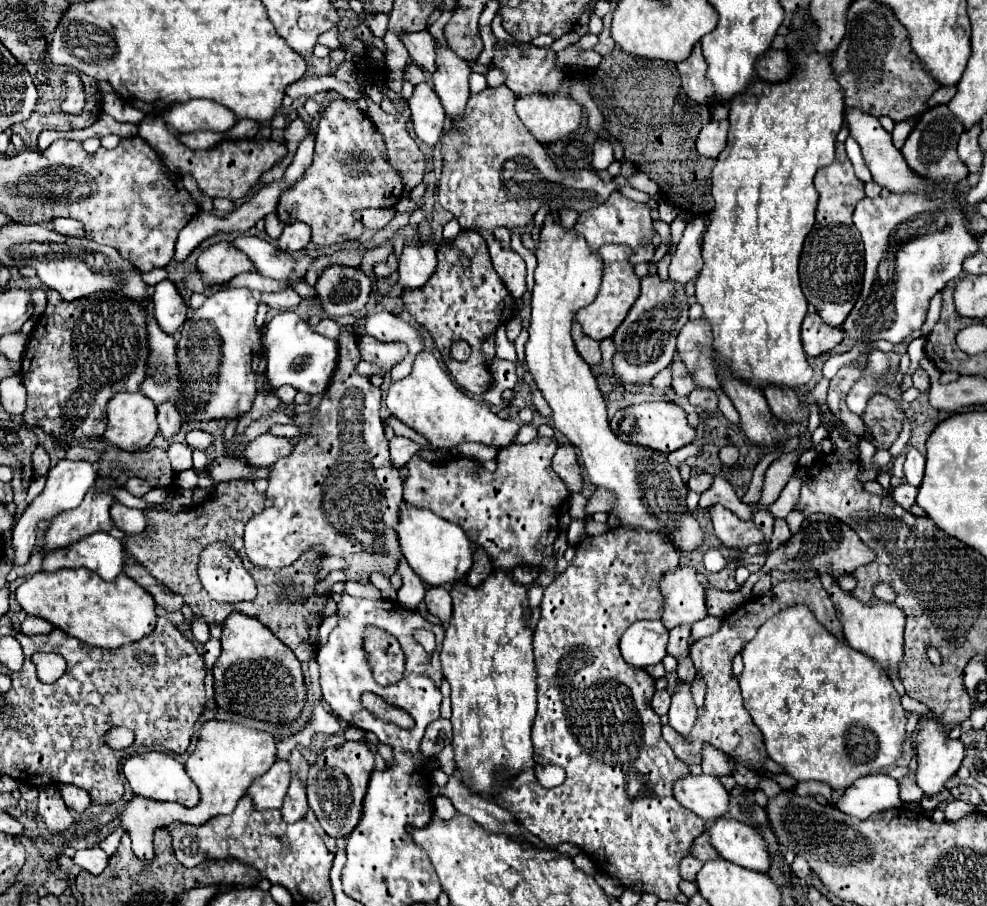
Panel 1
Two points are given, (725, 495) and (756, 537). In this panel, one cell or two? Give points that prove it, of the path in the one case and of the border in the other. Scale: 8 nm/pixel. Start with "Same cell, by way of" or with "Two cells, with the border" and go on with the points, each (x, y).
Two cells, with the border (708, 509), (712, 504), (720, 503), (736, 514), (740, 520), (745, 520), (746, 522), (753, 521)

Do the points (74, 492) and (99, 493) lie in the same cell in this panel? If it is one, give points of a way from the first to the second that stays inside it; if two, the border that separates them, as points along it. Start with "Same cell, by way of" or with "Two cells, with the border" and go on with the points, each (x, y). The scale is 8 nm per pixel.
Two cells, with the border (49, 521), (60, 514), (60, 512), (73, 510), (80, 506), (86, 492), (95, 484), (97, 475)

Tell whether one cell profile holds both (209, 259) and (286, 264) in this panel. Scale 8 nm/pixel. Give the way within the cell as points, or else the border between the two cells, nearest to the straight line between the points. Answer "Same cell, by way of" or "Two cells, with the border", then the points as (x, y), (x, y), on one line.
Two cells, with the border (233, 243), (233, 247), (238, 248), (238, 250), (241, 250), (248, 256), (254, 263), (257, 271)

